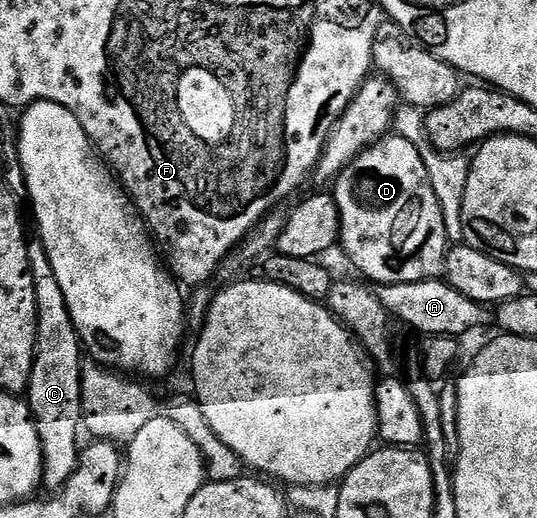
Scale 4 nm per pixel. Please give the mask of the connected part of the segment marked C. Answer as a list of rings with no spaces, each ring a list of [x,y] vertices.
[[[38,236],[28,238],[28,259],[30,272],[34,276],[38,328],[26,401],[38,428],[38,440],[42,444],[43,485],[49,486],[49,491],[55,492],[64,487],[66,480],[76,470],[76,461],[80,458],[82,449],[82,435],[77,431],[78,422],[82,418],[80,400],[82,347],[70,312],[66,308],[66,296],[62,296],[58,276],[54,276],[54,268],[50,268],[50,256],[46,256],[46,248]]]

